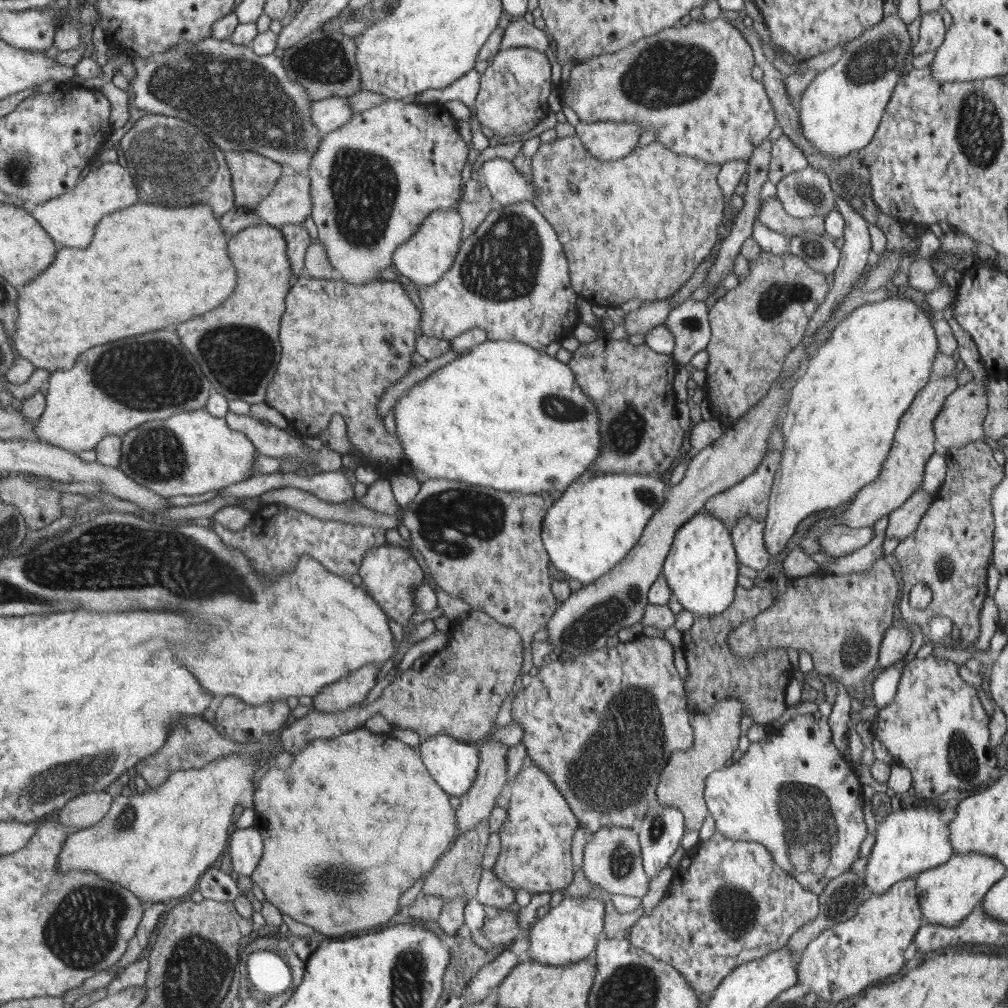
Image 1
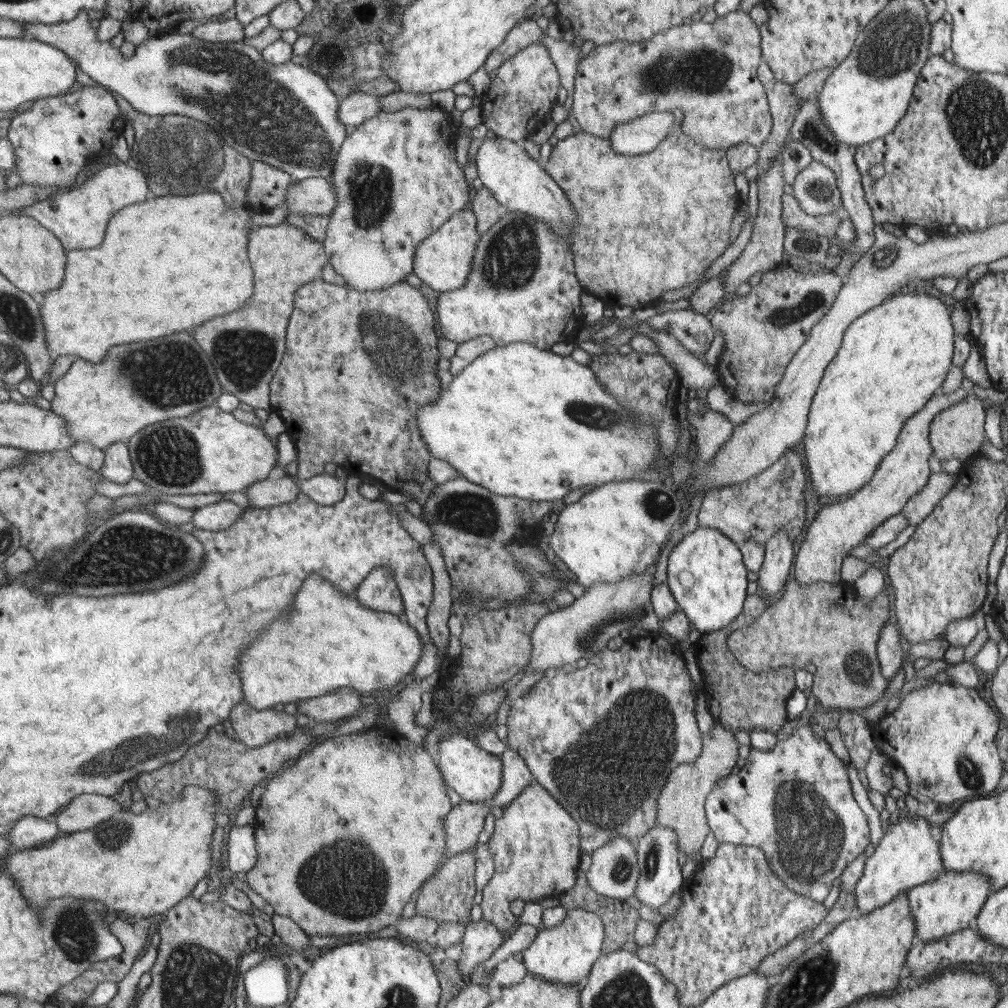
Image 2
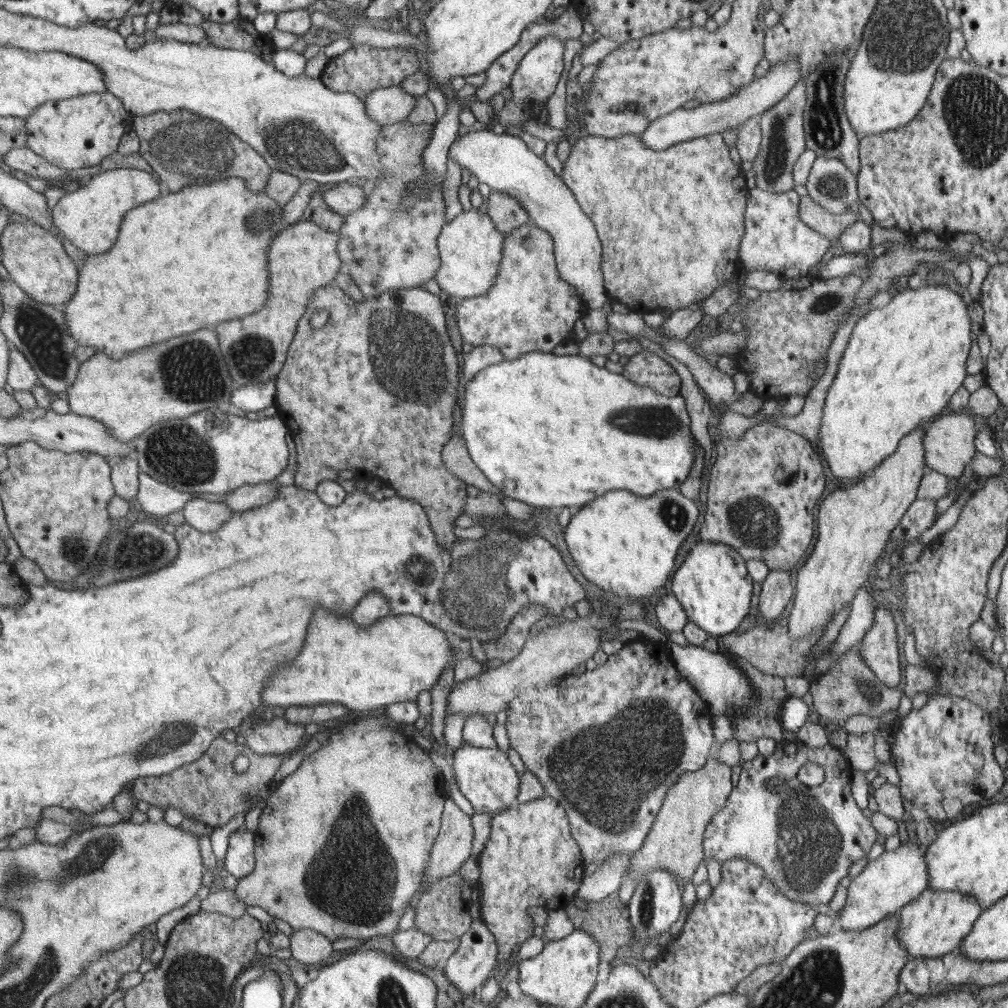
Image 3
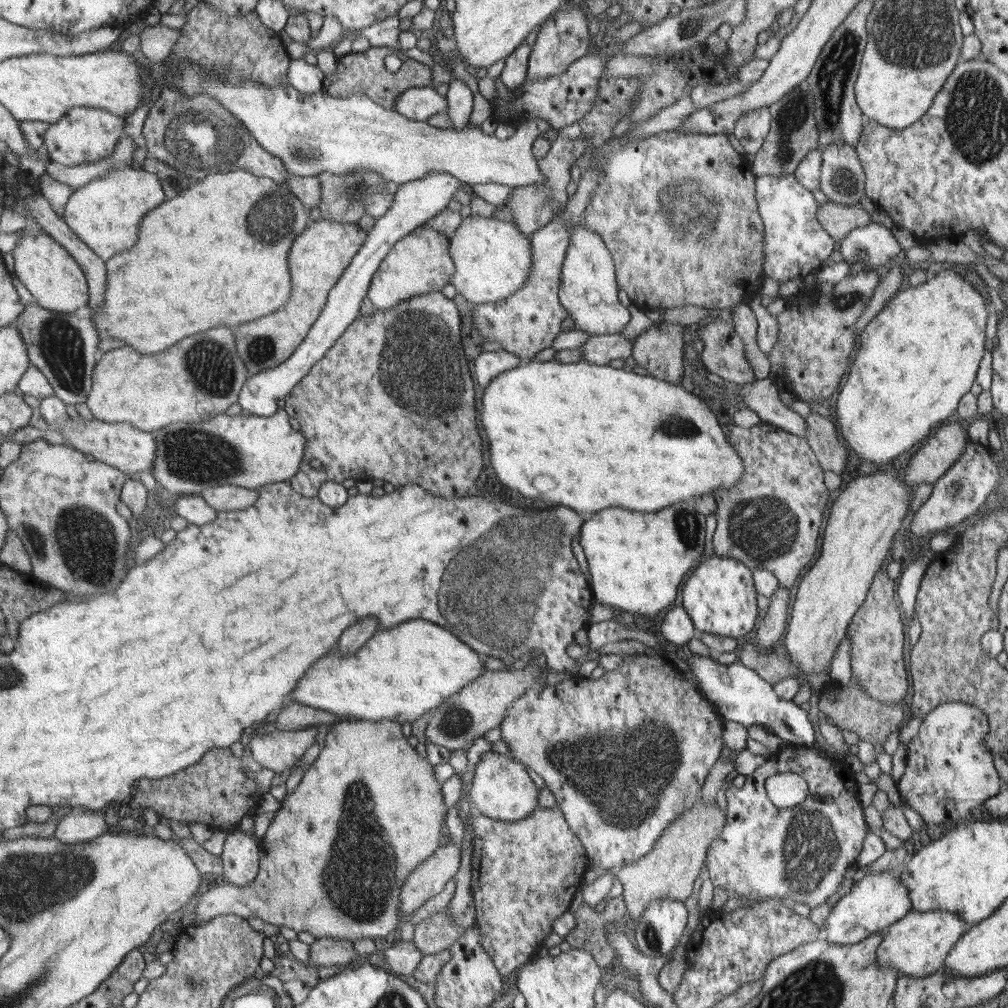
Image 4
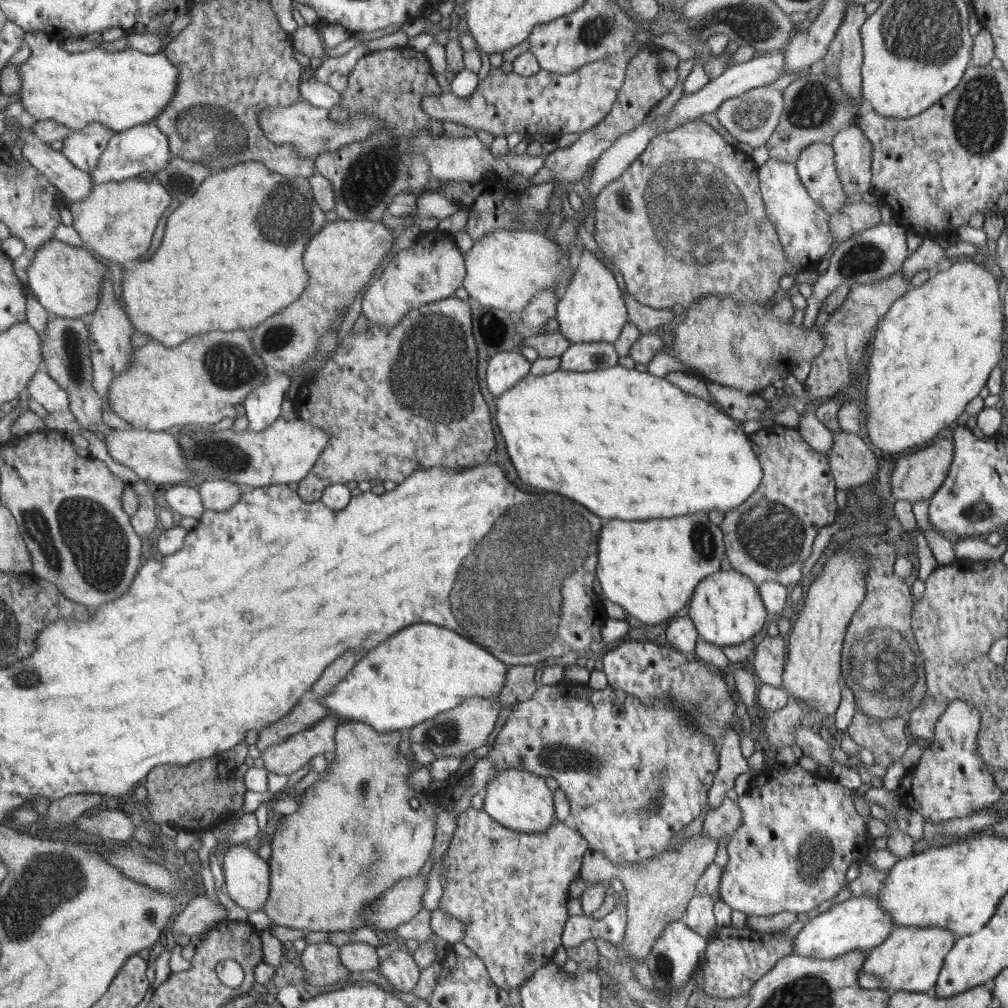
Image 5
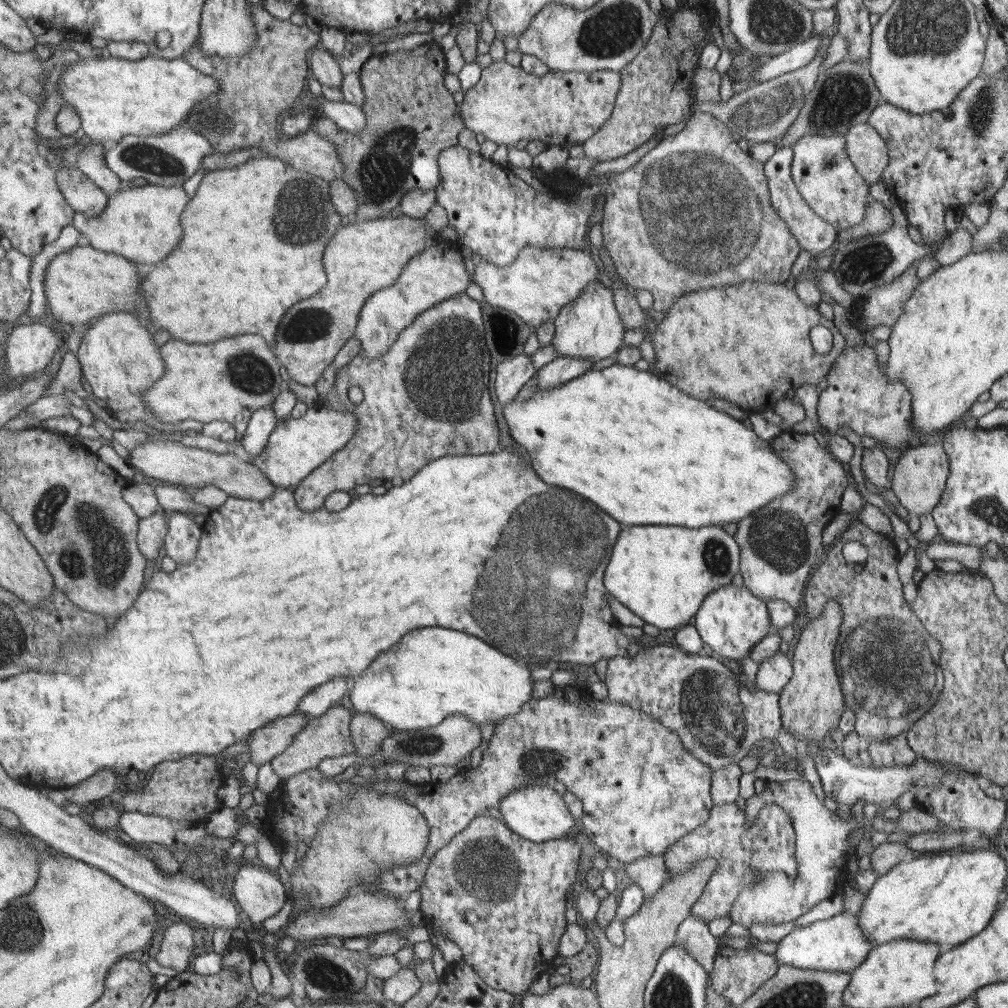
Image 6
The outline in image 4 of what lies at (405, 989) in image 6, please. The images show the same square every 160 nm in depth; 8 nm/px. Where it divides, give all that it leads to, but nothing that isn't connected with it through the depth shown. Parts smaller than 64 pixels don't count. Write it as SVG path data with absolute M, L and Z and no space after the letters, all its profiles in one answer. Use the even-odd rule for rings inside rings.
M403 940L396 941L383 954L392 972L398 976L412 975L424 957L414 941Z

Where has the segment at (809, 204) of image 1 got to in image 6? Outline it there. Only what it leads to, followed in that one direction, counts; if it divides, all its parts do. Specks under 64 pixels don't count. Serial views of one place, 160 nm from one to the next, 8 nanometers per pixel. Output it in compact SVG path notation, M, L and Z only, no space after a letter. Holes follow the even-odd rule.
M858 124L846 133L846 150L856 172L869 185L880 181L880 175L888 167L888 147L876 128L870 124Z

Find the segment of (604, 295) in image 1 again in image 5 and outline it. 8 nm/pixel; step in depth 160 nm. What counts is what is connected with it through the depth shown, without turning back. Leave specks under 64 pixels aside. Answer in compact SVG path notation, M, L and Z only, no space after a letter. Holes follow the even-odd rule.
M701 119L690 120L684 123L684 126L672 130L672 132L662 132L649 142L645 151L628 165L628 169L622 173L619 179L606 185L595 198L596 205L596 231L592 233L598 247L604 252L604 256L614 264L623 274L627 290L640 304L652 307L654 309L684 308L688 310L689 306L698 299L710 295L719 297L732 297L737 301L758 301L768 302L780 286L782 276L791 275L796 283L804 283L812 286L818 279L819 274L816 269L803 268L800 263L791 263L786 256L782 244L780 244L775 231L775 226L771 223L769 216L765 211L765 202L760 195L759 168L754 160L746 152L739 150L738 147L731 147L726 140L714 130L708 123ZM680 228L688 228L690 236L684 236Z

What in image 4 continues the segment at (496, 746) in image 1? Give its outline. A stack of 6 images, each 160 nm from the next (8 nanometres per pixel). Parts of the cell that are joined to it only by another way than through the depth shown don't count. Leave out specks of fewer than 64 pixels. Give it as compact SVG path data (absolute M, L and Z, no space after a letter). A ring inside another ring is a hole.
M448 843L427 859L405 880L401 888L401 913L405 918L419 910L433 896L445 890L446 883L460 870L461 852Z

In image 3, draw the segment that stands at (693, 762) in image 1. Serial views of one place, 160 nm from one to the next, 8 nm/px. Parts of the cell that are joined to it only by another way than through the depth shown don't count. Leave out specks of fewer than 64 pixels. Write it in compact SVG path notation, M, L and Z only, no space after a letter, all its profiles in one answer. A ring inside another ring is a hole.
M710 753L706 764L696 772L684 772L668 789L661 809L656 815L650 832L646 835L640 851L631 854L630 877L640 881L644 874L656 870L667 870L682 882L692 879L700 862L705 861L703 853L703 836L713 816L727 803L731 793L731 767L714 760Z

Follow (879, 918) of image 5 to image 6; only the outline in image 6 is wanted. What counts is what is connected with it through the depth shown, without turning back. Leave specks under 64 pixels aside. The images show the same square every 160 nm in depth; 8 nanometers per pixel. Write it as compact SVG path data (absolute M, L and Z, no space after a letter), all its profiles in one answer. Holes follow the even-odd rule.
M842 912L790 932L778 943L773 955L778 965L787 964L794 968L851 973L863 963L872 947L874 944L863 935L857 924L857 915Z

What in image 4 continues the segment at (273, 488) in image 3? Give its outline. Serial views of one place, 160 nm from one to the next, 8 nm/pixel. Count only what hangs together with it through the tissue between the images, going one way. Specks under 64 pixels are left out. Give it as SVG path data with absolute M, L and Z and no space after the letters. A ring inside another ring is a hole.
M230 484L207 488L199 494L210 507L217 511L244 510L259 499L258 495L258 489L250 490Z

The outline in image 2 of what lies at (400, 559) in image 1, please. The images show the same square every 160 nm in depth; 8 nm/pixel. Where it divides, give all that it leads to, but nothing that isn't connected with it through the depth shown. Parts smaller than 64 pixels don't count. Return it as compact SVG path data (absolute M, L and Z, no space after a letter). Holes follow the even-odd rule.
M381 566L370 572L355 596L362 605L372 611L386 612L405 619L405 606L397 582Z

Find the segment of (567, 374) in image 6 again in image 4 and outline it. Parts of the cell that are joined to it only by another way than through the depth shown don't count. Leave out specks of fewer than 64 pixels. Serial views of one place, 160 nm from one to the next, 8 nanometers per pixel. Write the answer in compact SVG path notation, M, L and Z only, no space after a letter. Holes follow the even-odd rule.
M621 334L594 335L581 344L581 358L590 364L608 365L617 358L628 358L629 344Z

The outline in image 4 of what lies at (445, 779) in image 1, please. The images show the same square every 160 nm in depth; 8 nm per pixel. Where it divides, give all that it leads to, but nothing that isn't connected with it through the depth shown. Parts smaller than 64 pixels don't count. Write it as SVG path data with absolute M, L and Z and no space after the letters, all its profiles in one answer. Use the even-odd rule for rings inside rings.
M488 751L482 755L474 770L474 780L468 798L473 811L496 820L522 820L539 808L539 789L526 771L525 764L512 758Z

